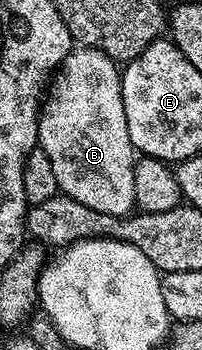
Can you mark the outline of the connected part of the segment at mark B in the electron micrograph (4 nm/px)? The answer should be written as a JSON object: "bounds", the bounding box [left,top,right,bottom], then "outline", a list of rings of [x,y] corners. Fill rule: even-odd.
{"bounds":[37,46,135,216],"outline":[[[78,46],[69,52],[68,57],[62,61],[57,68],[51,82],[47,87],[47,94],[41,104],[41,113],[37,116],[37,142],[39,149],[47,153],[47,158],[51,161],[51,170],[55,173],[55,181],[60,194],[70,195],[75,201],[87,205],[87,209],[95,209],[99,213],[111,213],[112,215],[127,216],[135,207],[135,152],[131,133],[127,133],[127,113],[123,113],[123,93],[121,92],[121,71],[118,64],[114,63],[111,57],[107,57],[101,51],[96,51],[90,47]]]}

